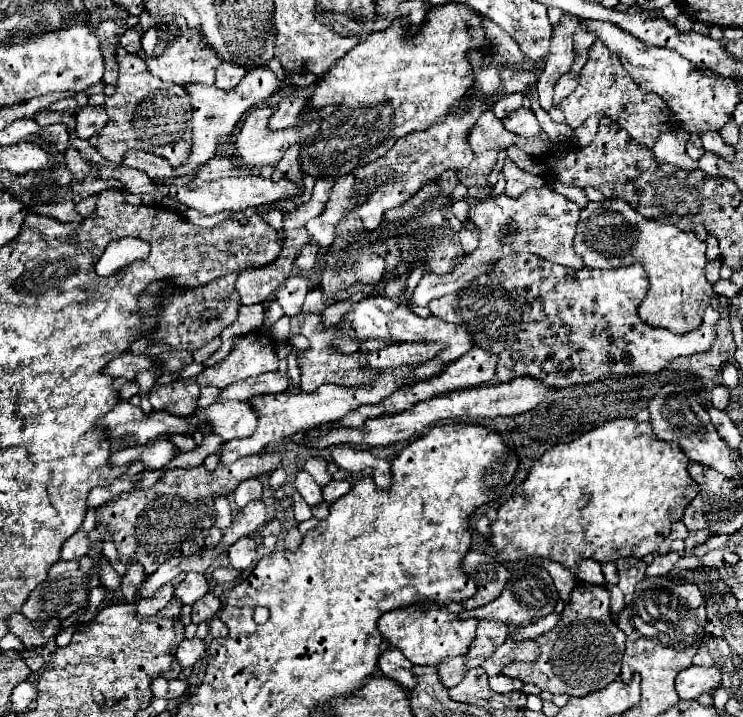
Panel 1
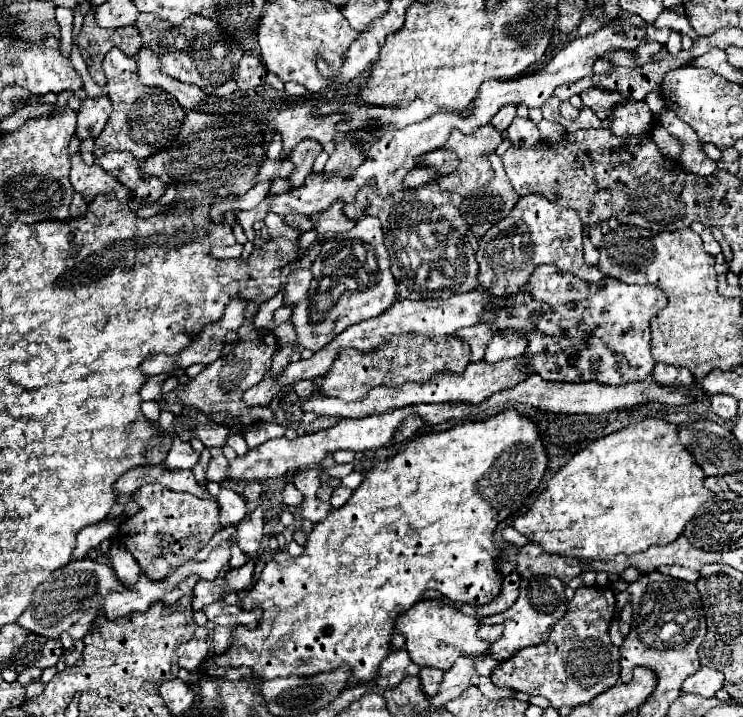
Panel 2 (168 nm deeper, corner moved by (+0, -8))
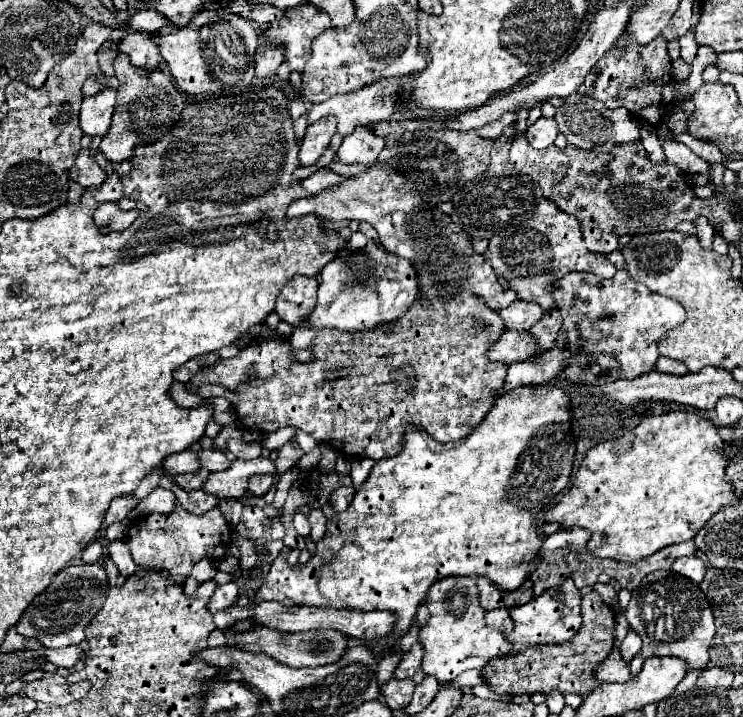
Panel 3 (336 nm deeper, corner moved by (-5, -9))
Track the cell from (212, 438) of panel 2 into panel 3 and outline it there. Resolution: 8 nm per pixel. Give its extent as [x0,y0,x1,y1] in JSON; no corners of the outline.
[226,438,262,460]

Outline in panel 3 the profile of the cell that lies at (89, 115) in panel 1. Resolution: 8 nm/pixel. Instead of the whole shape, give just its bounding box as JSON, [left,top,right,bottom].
[80,88,116,136]

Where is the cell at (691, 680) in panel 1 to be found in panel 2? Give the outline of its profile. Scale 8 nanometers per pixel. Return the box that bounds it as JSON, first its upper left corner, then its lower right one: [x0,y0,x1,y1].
[683,667,723,697]

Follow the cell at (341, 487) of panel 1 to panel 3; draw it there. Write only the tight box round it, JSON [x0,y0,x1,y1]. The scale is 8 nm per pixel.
[330,486,356,512]

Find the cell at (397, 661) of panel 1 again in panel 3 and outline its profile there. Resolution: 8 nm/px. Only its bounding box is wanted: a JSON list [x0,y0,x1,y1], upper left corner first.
[394,642,424,682]

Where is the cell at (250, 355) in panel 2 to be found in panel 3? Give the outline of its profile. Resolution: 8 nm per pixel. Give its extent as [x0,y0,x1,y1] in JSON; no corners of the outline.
[186,292,506,460]

